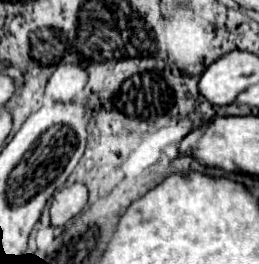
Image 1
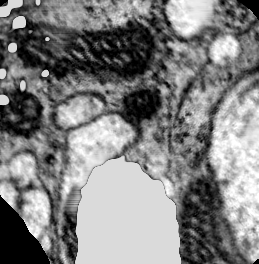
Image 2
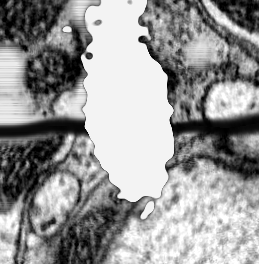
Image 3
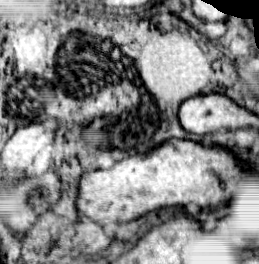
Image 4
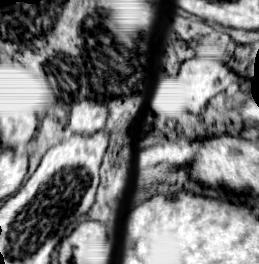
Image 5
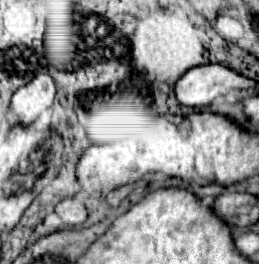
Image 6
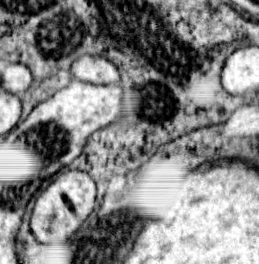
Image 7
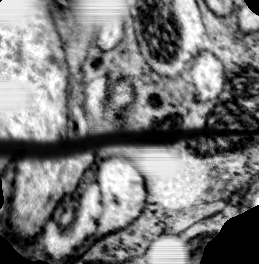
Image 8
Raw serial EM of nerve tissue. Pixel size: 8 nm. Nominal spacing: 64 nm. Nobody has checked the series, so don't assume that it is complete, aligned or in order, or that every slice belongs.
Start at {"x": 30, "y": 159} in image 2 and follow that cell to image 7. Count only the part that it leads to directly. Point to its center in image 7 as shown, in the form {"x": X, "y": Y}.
{"x": 18, "y": 79}

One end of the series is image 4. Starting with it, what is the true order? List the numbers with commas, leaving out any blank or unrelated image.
4, 6, 8, 1, 5, 3, 7, 2

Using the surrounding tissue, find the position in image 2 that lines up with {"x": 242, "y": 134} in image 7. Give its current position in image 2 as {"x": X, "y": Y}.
{"x": 228, "y": 71}

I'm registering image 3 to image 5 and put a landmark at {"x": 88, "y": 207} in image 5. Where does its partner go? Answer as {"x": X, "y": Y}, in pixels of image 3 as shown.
{"x": 61, "y": 163}

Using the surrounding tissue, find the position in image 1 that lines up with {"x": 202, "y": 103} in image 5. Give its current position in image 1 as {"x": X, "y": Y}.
{"x": 239, "y": 89}

